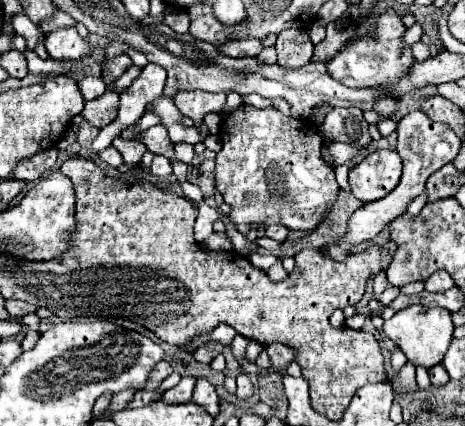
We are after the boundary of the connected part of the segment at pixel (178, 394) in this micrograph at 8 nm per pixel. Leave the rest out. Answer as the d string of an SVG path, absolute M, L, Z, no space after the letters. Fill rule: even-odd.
M184 376L176 388L168 390L162 394L162 400L166 404L186 404L192 400L192 390L194 390L194 384L196 384L196 378L190 378L190 376Z

